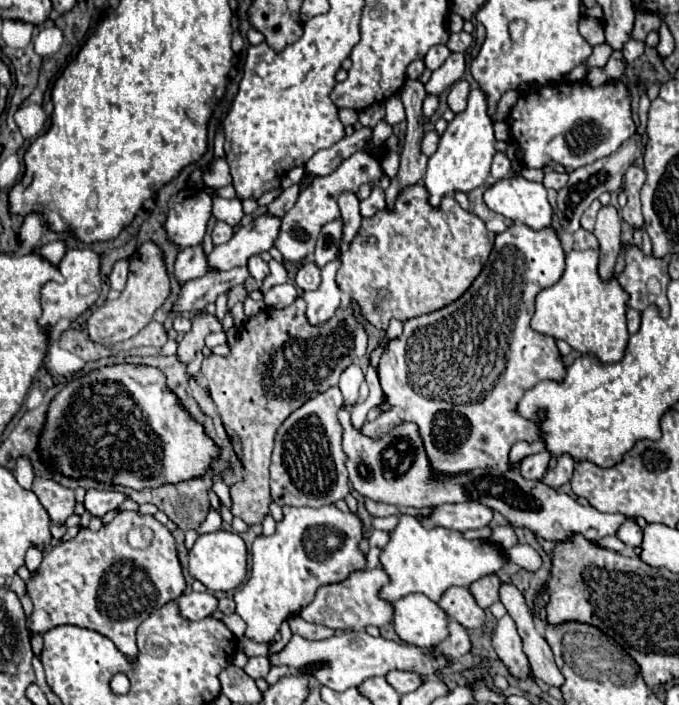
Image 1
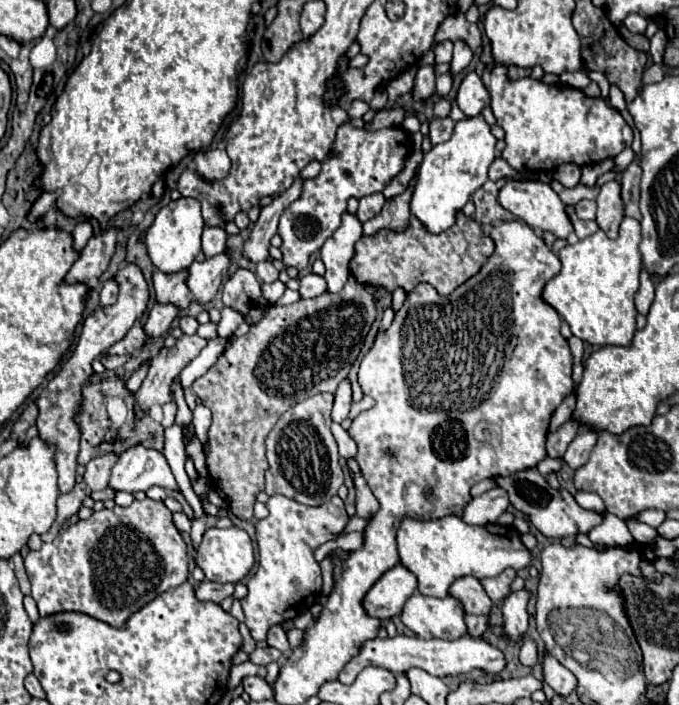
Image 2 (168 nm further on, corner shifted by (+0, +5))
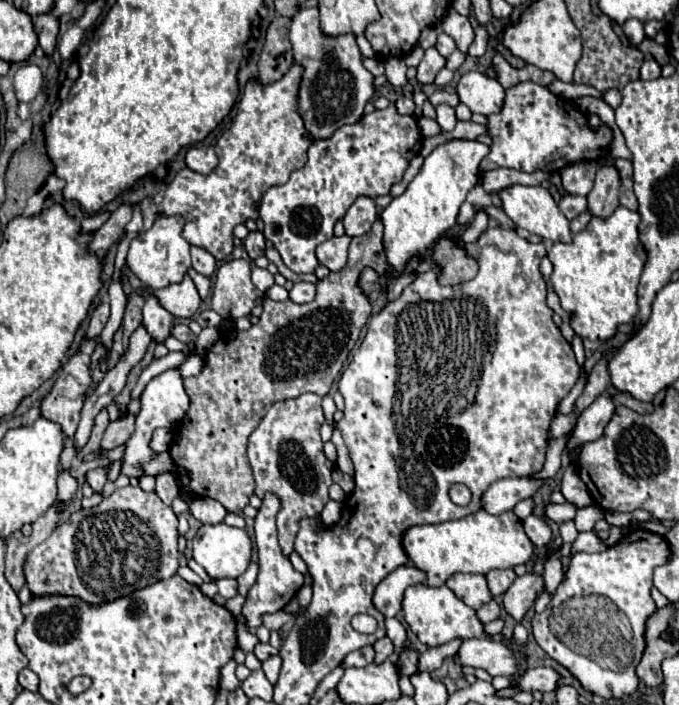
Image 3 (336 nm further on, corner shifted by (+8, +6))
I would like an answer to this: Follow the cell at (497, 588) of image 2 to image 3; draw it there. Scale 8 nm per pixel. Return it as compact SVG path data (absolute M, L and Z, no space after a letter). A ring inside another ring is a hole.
M507 568L507 570L491 570L491 572L487 574L487 582L489 582L491 594L493 594L493 596L505 594L505 590L513 584L515 578L517 578L517 576L515 576L515 572L513 572L511 568Z

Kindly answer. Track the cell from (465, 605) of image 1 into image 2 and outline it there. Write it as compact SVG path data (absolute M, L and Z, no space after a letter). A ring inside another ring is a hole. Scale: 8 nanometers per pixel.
M461 577L449 587L449 595L463 603L463 609L471 615L487 615L491 609L491 599L475 577Z

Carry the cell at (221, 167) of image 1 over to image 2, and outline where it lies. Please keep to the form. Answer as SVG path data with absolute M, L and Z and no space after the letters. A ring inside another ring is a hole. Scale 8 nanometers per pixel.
M205 149L195 153L193 157L197 173L207 181L219 181L227 177L227 171L231 167L231 161L227 157L225 149Z

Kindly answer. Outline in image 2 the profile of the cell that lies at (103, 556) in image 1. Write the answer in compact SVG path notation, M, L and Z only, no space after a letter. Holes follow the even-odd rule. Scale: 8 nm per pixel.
M133 501L129 507L101 509L85 521L77 521L61 531L51 543L43 543L39 551L29 551L25 569L31 579L31 597L41 617L63 611L85 613L113 627L123 627L127 619L147 605L155 595L175 589L187 581L187 547L171 521L171 511L161 501Z

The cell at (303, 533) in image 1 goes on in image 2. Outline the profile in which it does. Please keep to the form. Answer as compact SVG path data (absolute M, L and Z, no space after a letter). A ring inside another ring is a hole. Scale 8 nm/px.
M273 495L267 501L269 517L257 523L257 547L259 567L257 573L247 581L247 597L241 601L245 611L245 625L249 627L255 641L265 641L267 631L273 625L289 621L311 607L323 587L321 567L315 561L315 551L327 541L337 539L347 523L343 501L335 495L319 507L303 507L283 495Z

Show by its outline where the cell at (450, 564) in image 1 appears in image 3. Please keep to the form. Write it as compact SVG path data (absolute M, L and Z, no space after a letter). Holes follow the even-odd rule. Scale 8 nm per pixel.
M487 510L455 522L413 526L403 536L403 548L413 566L427 574L429 586L443 586L455 572L487 574L493 568L513 568L529 562L535 552L535 544L527 538L521 520L513 512L487 514Z

